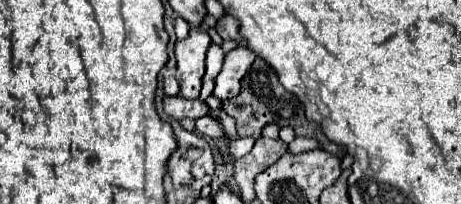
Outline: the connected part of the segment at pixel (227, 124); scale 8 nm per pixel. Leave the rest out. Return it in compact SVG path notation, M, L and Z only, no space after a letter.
M215 109L209 115L211 117L217 117L221 121L221 125L223 125L223 129L225 129L227 135L235 135L235 119L231 115L227 115L223 109Z

